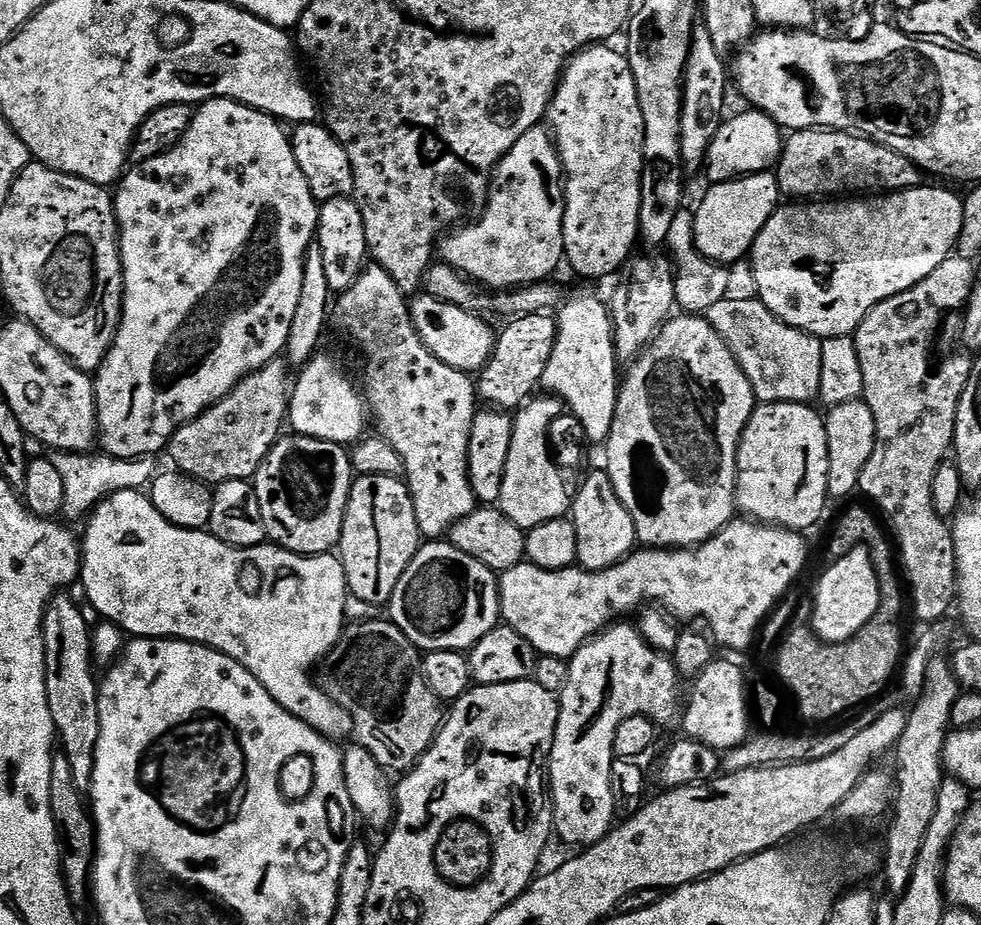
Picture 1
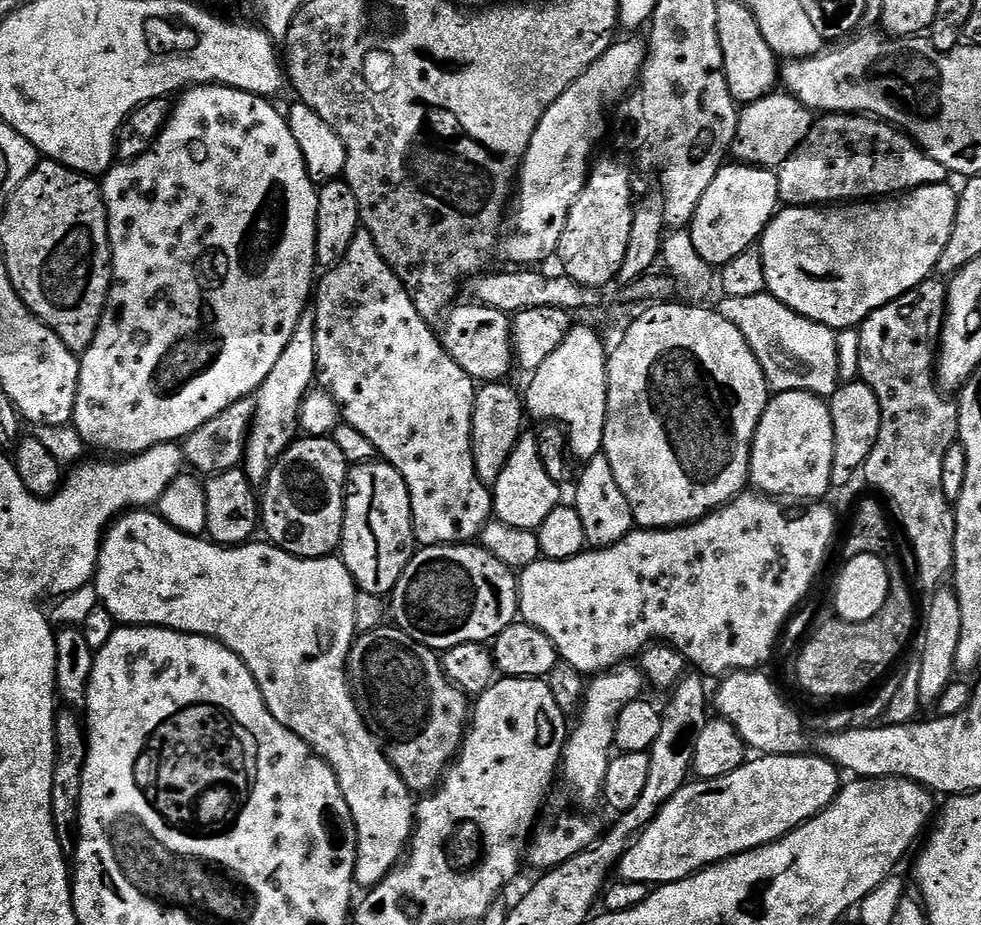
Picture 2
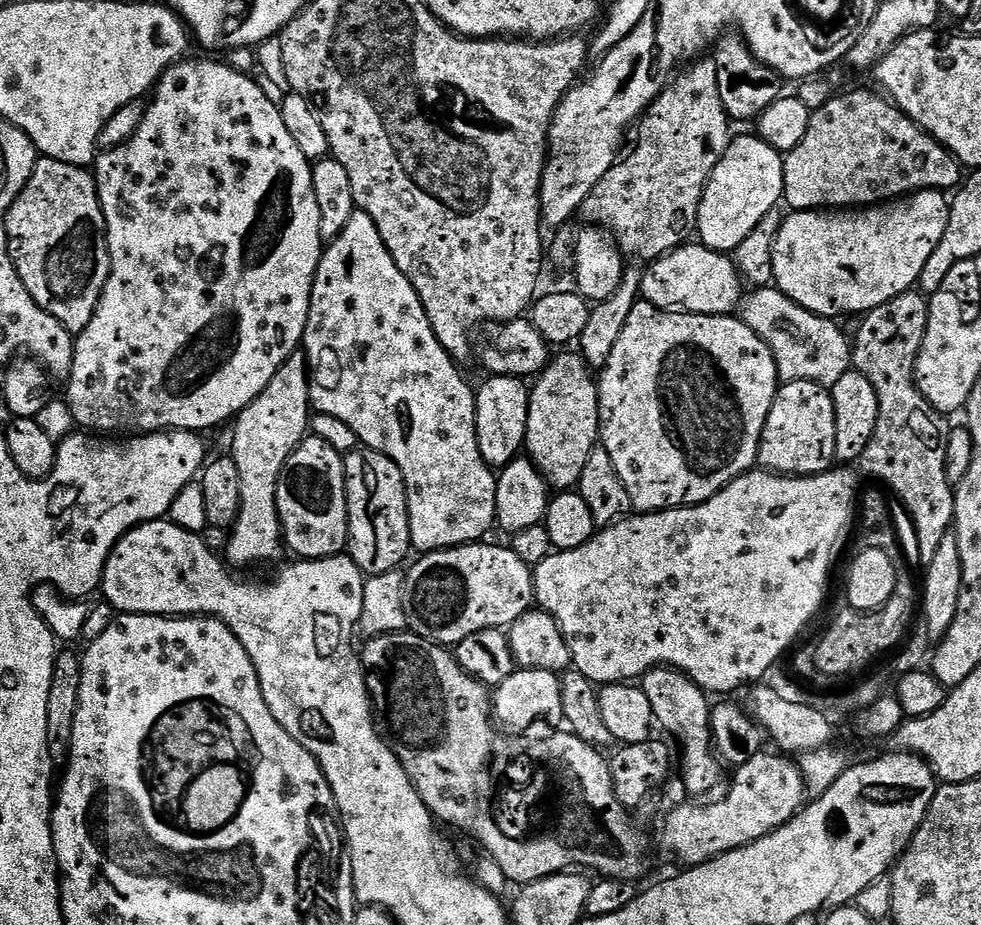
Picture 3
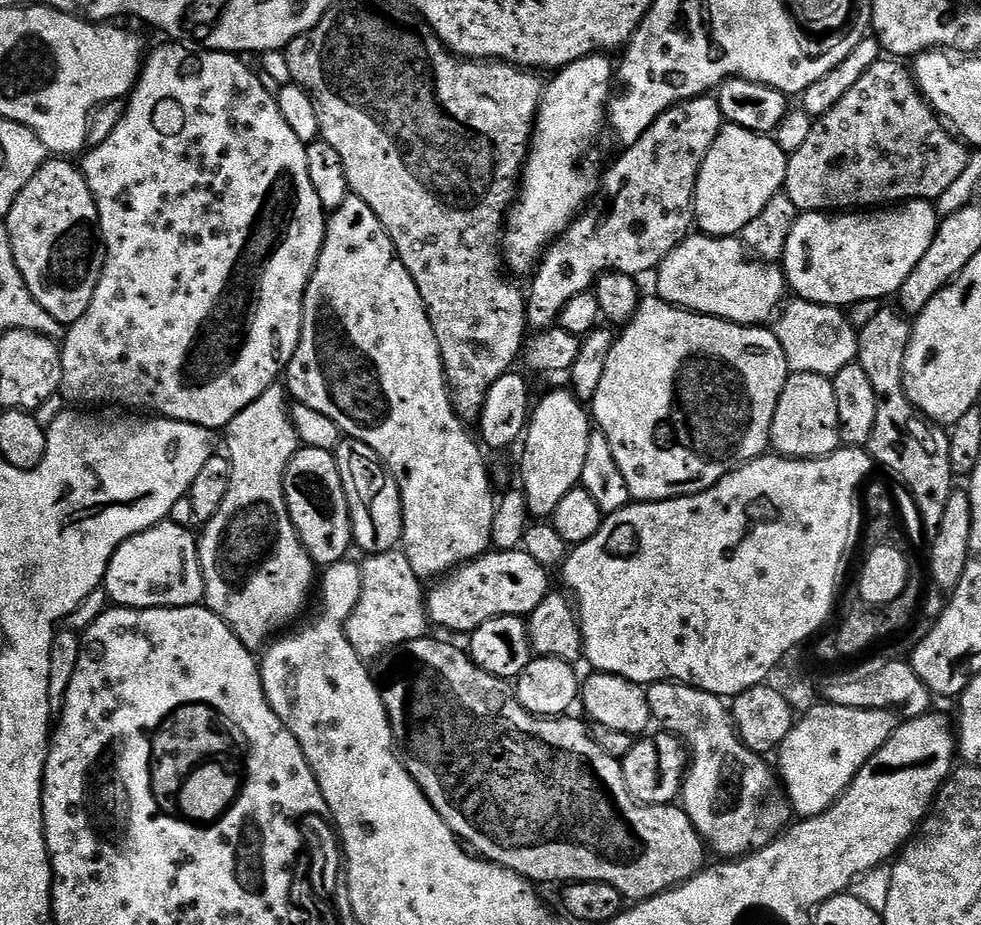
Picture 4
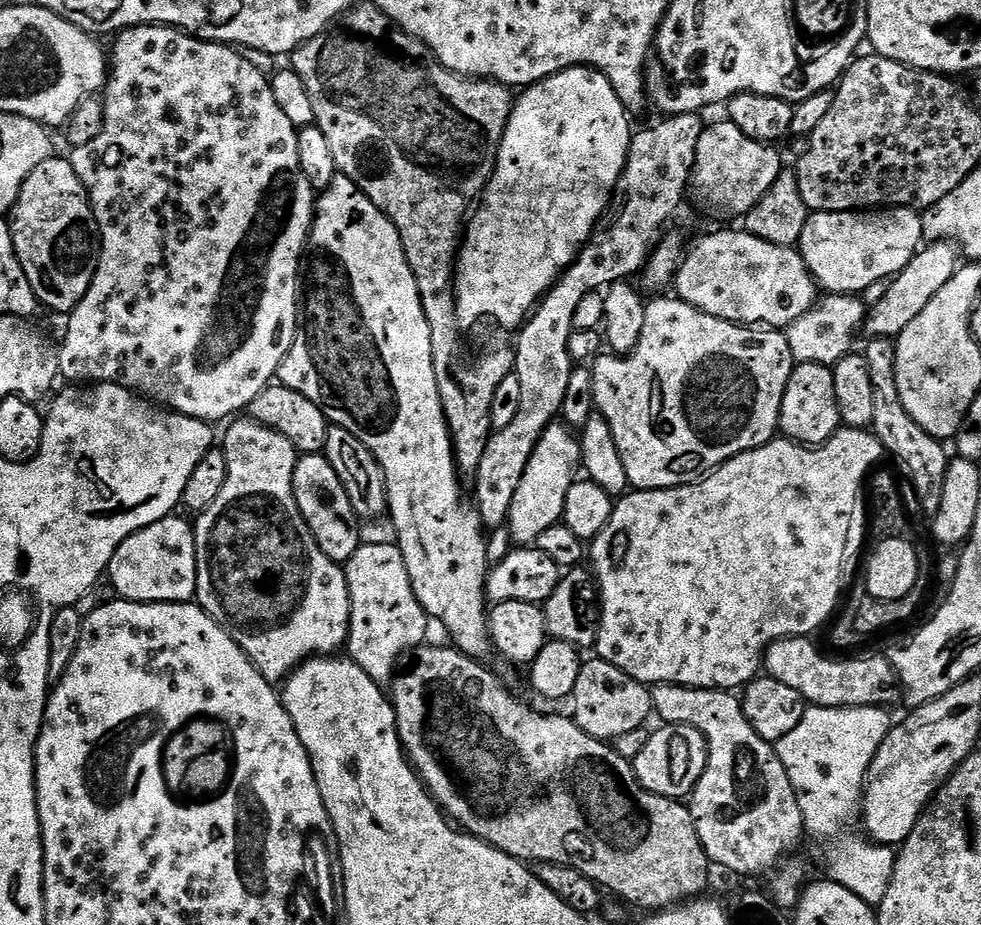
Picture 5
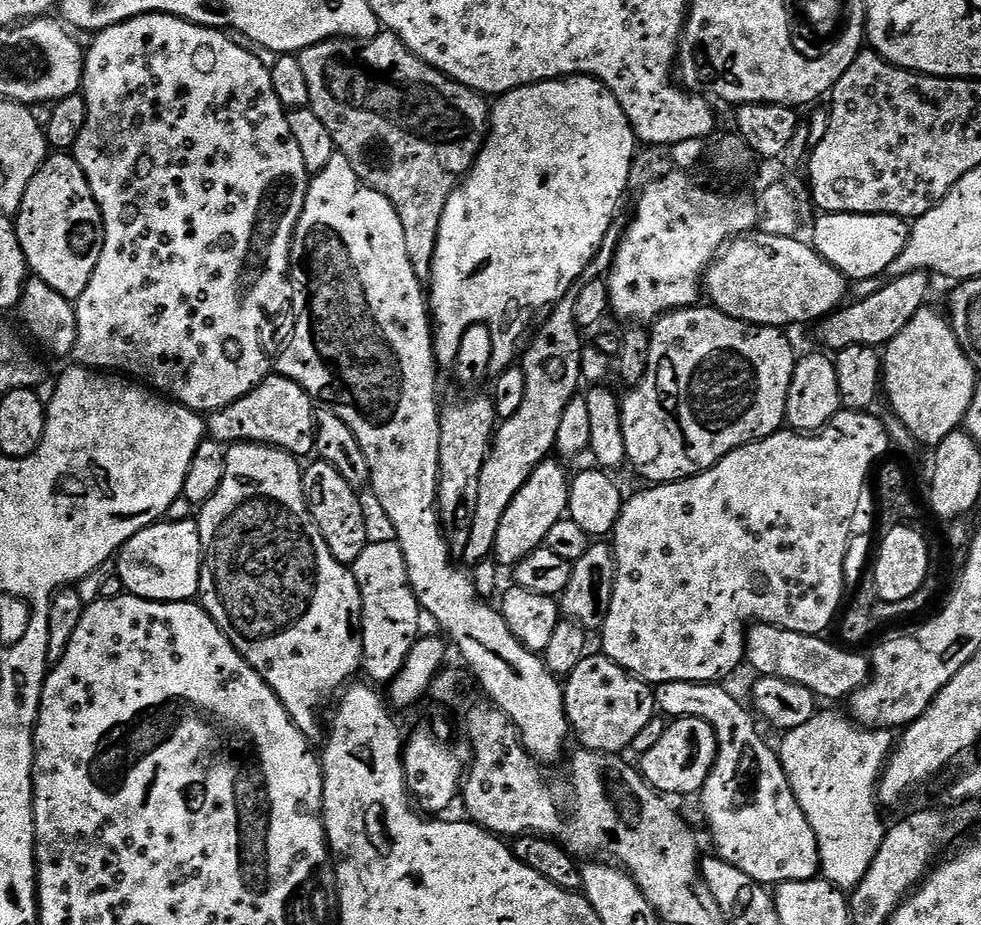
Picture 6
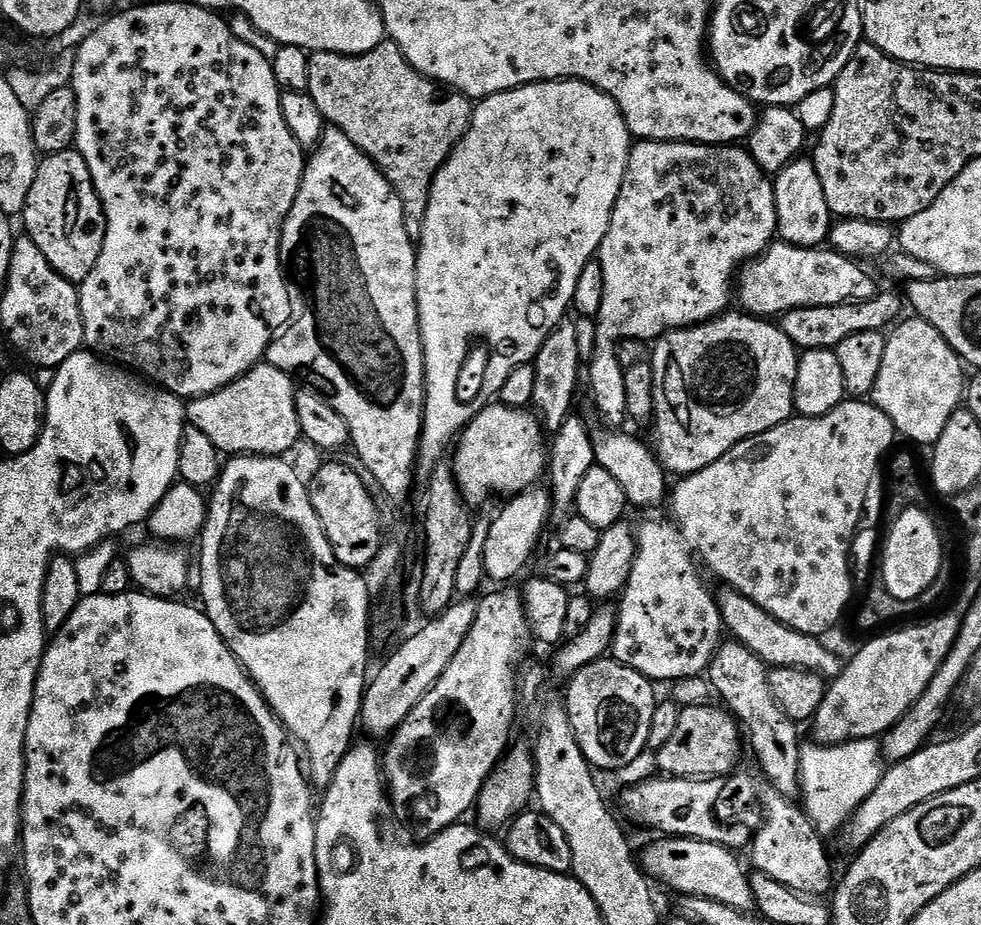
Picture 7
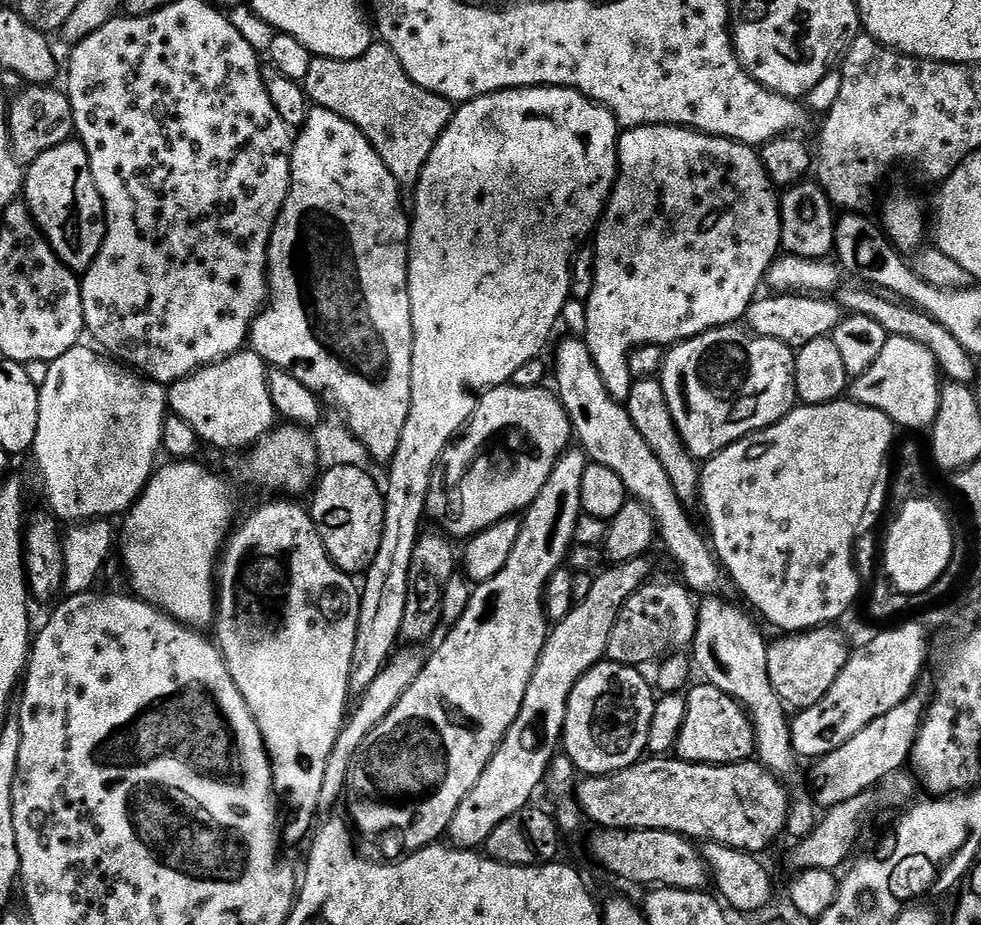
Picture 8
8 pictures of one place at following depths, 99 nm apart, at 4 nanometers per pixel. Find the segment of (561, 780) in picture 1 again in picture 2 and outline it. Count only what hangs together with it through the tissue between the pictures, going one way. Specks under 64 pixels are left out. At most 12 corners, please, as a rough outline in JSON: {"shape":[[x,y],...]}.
{"shape":[[625,662],[587,681],[564,741],[562,776],[584,804],[601,799],[614,725],[641,699]]}

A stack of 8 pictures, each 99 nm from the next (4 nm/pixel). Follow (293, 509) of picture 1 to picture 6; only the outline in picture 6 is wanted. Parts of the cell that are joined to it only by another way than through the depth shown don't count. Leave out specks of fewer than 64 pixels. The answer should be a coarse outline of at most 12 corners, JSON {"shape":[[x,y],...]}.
{"shape":[[334,466],[303,469],[308,509],[338,562],[370,541],[368,520]]}

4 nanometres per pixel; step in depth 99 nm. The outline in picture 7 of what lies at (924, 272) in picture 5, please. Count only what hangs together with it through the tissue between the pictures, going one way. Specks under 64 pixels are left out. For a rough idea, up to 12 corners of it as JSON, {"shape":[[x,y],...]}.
{"shape":[[901,297],[792,309],[778,327],[797,349],[835,350],[902,316]]}

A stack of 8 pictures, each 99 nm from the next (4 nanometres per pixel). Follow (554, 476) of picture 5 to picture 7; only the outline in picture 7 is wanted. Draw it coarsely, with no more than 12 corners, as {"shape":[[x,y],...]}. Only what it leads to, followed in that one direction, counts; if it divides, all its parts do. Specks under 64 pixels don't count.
{"shape":[[511,497],[486,534],[484,572],[512,580],[533,559],[552,497]]}

